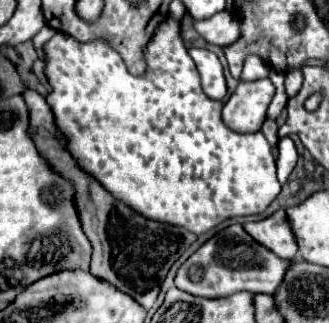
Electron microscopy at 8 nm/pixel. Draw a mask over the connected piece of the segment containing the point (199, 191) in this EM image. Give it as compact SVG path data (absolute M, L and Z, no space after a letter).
M162 22L158 26L158 30L154 32L152 40L146 46L146 62L148 62L148 70L144 76L132 76L126 70L126 64L122 60L122 56L102 38L96 38L92 42L78 42L66 34L56 34L48 44L46 44L46 56L48 56L48 64L46 64L46 76L50 86L54 88L46 100L54 110L56 116L56 124L58 130L68 138L68 148L72 152L72 156L78 160L78 164L82 166L82 170L90 172L96 180L100 180L100 184L104 184L108 188L108 192L112 192L114 196L118 196L118 200L126 200L126 204L130 204L130 208L134 208L136 212L142 212L142 216L150 216L150 220L164 220L168 224L174 226L186 226L190 232L194 232L196 236L212 230L214 226L218 226L220 222L228 220L228 218L236 218L236 216L248 216L248 214L262 214L272 202L274 198L280 194L282 184L276 178L276 164L274 164L274 156L272 156L272 146L268 144L268 140L264 138L262 132L256 134L238 134L232 132L220 118L222 112L222 102L210 100L204 96L202 88L200 88L200 76L198 70L180 38L180 24L178 22Z

